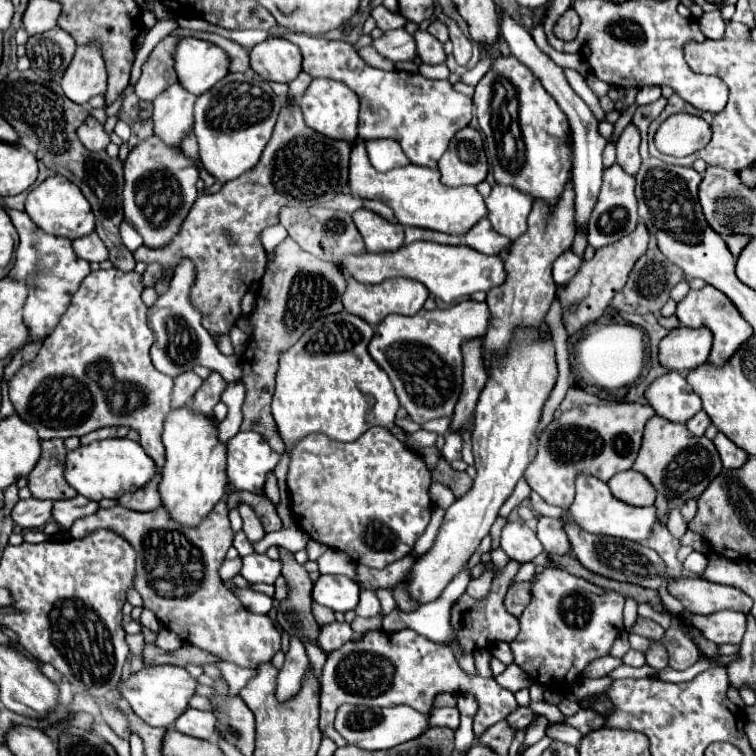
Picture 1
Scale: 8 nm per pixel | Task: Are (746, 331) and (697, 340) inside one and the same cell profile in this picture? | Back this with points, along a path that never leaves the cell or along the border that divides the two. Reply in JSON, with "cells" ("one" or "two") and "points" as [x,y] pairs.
{"cells":"two","points":[[681,326],[693,330],[700,330],[701,328],[710,330],[713,341],[707,362]]}

